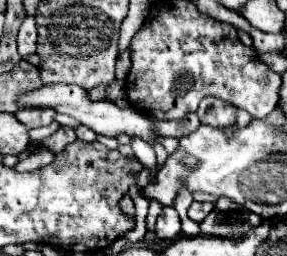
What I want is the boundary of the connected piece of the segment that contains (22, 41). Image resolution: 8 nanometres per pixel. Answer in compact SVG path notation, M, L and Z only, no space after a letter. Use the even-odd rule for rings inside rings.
M26 16L25 21L19 27L19 35L17 35L17 47L19 47L21 57L27 57L27 55L35 53L35 39L37 39L35 18Z

